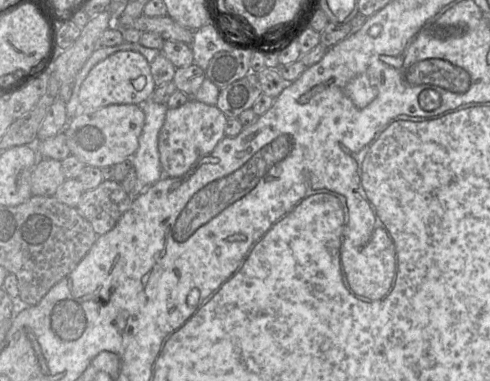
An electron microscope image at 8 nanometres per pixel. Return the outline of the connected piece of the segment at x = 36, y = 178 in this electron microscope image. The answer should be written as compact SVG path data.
M40 158L31 174L31 193L33 196L53 196L65 180L61 161Z

